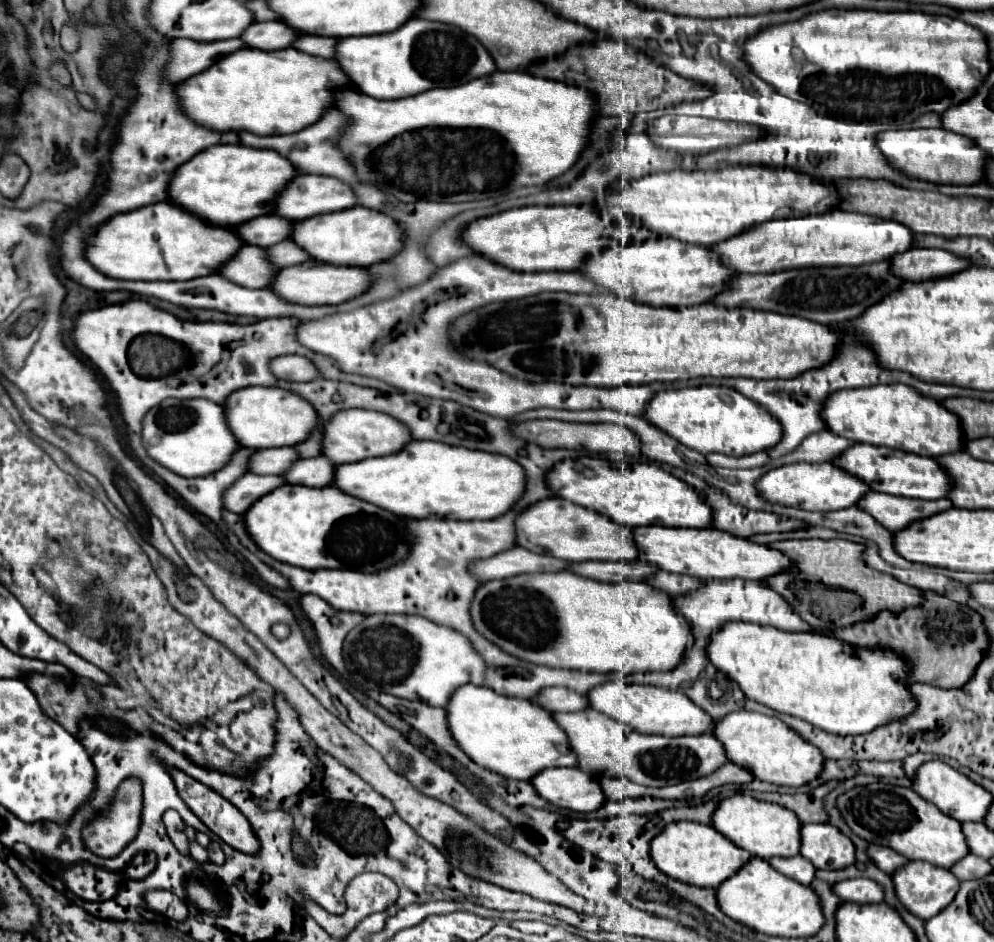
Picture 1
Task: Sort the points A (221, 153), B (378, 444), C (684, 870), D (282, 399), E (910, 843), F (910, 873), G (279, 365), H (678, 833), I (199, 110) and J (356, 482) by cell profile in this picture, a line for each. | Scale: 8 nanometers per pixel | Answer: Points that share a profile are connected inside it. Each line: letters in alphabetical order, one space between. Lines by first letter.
A
B
C H
D
E
F
G
I
J

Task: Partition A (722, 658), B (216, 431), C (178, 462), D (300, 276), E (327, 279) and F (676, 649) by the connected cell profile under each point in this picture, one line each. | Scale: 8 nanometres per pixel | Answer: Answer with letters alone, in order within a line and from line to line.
A
B C
D E
F

